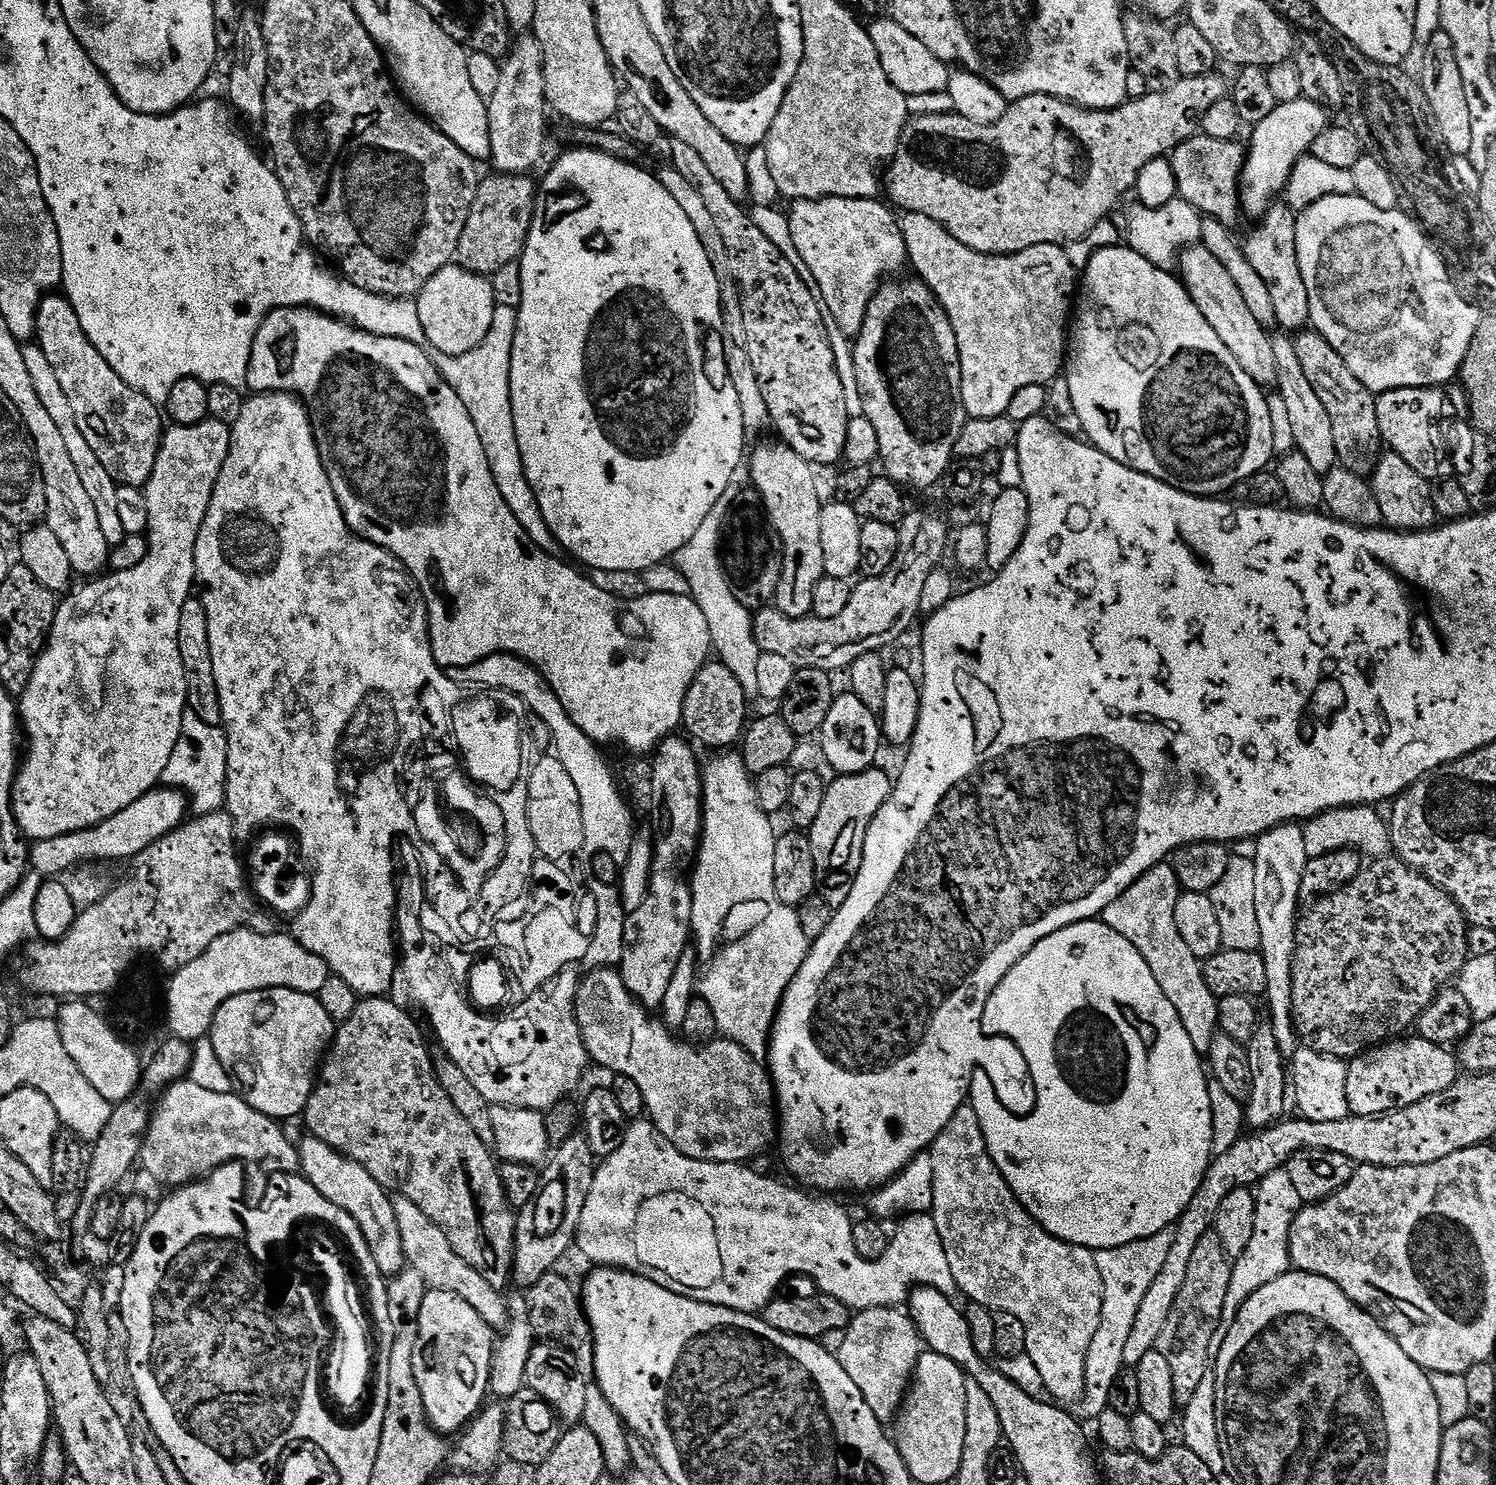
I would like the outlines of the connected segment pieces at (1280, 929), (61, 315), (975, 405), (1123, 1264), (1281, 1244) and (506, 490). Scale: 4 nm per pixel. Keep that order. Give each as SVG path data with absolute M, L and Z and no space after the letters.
M1296 822L1280 824L1276 828L1271 828L1269 832L1262 833L1255 841L1255 844L1256 853L1254 853L1254 859L1256 861L1256 873L1254 874L1254 898L1256 900L1258 930L1261 931L1259 952L1266 965L1267 990L1264 998L1265 1001L1268 1000L1268 1008L1271 1014L1268 1020L1274 1030L1278 1047L1280 1047L1286 1058L1290 1058L1300 1047L1299 1036L1296 1033L1293 1022L1293 960L1296 957L1296 926L1298 923L1296 904L1299 905L1301 903L1302 870L1306 870L1306 862L1310 858L1306 854L1306 838L1304 837L1303 827Z
M49 294L44 297L36 312L36 333L40 349L46 358L50 358L54 375L62 390L66 390L66 398L70 398L78 427L82 429L86 442L90 442L94 454L98 454L102 466L110 470L117 485L143 488L150 474L154 474L158 450L166 431L161 405L118 378L110 362L106 362L86 338L86 330L82 330L82 322L78 322L78 314L74 314L74 306L67 296Z
M904 212L899 217L899 221L902 238L906 242L910 268L916 271L913 273L923 280L924 285L938 298L938 302L944 307L950 318L950 326L954 328L954 338L958 338L958 354L962 366L962 406L969 418L977 420L978 418L998 418L1005 415L1010 401L1014 399L1014 394L1018 394L1018 390L1035 384L1048 386L1061 375L1066 364L1066 341L1070 336L1070 317L1074 312L1074 297L1078 292L1078 270L1072 265L1067 251L1061 245L1030 246L1030 250L1022 250L1009 256L991 256L982 254L978 250L970 250L970 246L962 246L962 242L958 242L958 238L954 238L945 228L938 226L938 222L934 222L934 218L926 218L926 214Z
M1172 1232L1150 1234L1150 1238L1142 1238L1138 1242L1126 1242L1126 1246L1117 1248L1095 1249L1098 1262L1098 1274L1102 1274L1104 1301L1102 1302L1102 1322L1098 1322L1098 1330L1094 1334L1094 1342L1090 1342L1090 1350L1086 1354L1086 1378L1084 1379L1084 1395L1079 1397L1081 1421L1092 1422L1108 1408L1110 1386L1119 1374L1124 1359L1122 1346L1126 1342L1126 1334L1130 1334L1130 1326L1134 1326L1134 1314L1150 1290L1150 1282L1158 1278L1163 1264L1170 1251Z
M1286 1170L1271 1172L1260 1180L1256 1192L1254 1238L1250 1238L1250 1246L1246 1246L1244 1253L1232 1265L1230 1290L1226 1290L1226 1306L1222 1310L1218 1330L1214 1330L1214 1342L1210 1342L1212 1357L1218 1355L1222 1342L1226 1342L1226 1334L1230 1334L1230 1326L1240 1313L1241 1306L1258 1290L1262 1290L1262 1286L1282 1278L1292 1268L1290 1234L1294 1218L1299 1214L1301 1207L1298 1189L1295 1188L1294 1182L1290 1182L1290 1174Z
M504 302L497 303L496 313L492 329L486 339L482 341L473 352L467 352L461 356L435 353L436 369L442 374L442 378L462 398L466 410L470 410L470 418L474 418L474 427L478 430L478 439L482 442L482 450L486 450L486 462L490 462L490 474L494 474L494 482L498 482L498 490L502 498L506 498L506 506L510 506L514 518L522 522L522 530L530 534L534 543L542 549L552 550L557 547L554 534L550 526L546 526L546 518L542 518L542 510L538 506L538 498L534 498L534 490L530 490L530 482L526 478L526 470L522 466L522 450L518 450L518 434L514 434L514 410L510 406L510 358L514 346L514 334L516 333L517 309Z

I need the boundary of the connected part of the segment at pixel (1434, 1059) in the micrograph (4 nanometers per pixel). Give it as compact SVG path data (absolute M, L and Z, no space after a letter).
M1393 1038L1379 1046L1373 1046L1367 1052L1351 1057L1346 1074L1346 1102L1350 1102L1350 1113L1353 1116L1383 1116L1396 1112L1399 1108L1408 1108L1430 1094L1445 1092L1458 1078L1458 1060L1452 1056L1447 1047L1419 1038Z

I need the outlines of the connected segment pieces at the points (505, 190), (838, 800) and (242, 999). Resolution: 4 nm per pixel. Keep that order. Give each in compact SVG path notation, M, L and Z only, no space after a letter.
M507 174L485 175L478 186L470 218L462 230L455 259L460 267L475 272L477 276L495 277L495 272L517 263L524 253L526 238L530 234L532 219L536 213L537 181L528 174L509 176Z
M880 766L862 770L849 776L837 775L826 790L826 798L822 802L822 811L814 818L814 826L807 829L810 850L814 850L814 870L818 894L830 902L832 909L838 909L846 898L850 898L850 890L854 890L854 882L858 878L858 870L862 866L862 854L866 846L866 830L870 830L870 822L882 810L882 806L890 798L893 777L887 776Z
M267 988L261 992L238 994L214 1013L210 1039L214 1054L232 1079L232 1087L254 1110L277 1122L292 1120L303 1113L310 1102L310 1094L318 1083L322 1061L335 1037L338 1025L326 1014L319 995L289 988Z

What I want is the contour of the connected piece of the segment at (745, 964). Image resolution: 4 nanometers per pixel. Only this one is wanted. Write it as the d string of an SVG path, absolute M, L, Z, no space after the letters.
M728 750L723 754L716 754L709 764L705 763L702 768L702 779L704 791L702 793L702 811L704 813L704 826L700 833L700 847L696 854L694 867L690 872L690 883L692 886L692 934L694 937L694 951L698 971L696 974L696 991L699 999L705 1000L714 1010L714 1022L716 1031L725 1040L733 1040L746 1049L746 1051L761 1062L768 1059L768 1045L772 1039L772 1027L776 1025L776 1016L780 1013L780 1003L802 962L808 957L810 942L806 934L802 934L802 926L798 922L796 909L786 906L778 898L774 890L774 846L776 845L777 829L768 828L769 813L761 812L760 803L756 797L756 786L753 773L749 772L744 765L744 759L739 751Z

